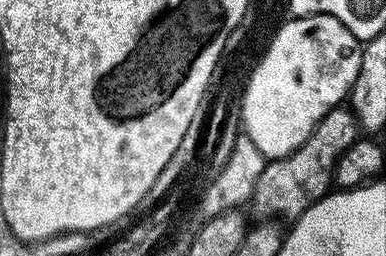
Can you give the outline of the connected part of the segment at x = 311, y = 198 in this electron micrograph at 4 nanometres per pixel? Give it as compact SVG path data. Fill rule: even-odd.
M345 106L332 109L313 130L311 136L286 158L266 161L263 172L253 189L251 207L261 220L296 220L330 191L333 166L342 152L359 137L356 116Z

